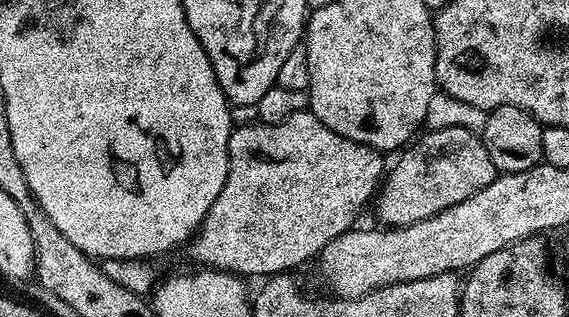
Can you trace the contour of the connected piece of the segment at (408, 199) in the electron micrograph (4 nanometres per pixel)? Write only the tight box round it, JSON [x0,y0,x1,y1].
[374,127,498,229]

